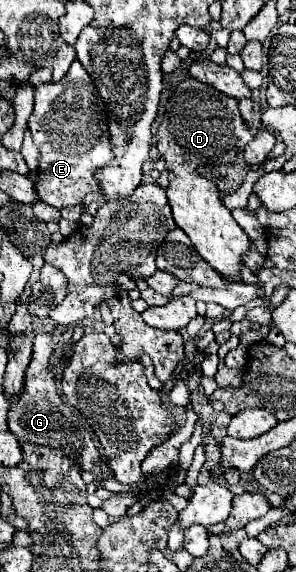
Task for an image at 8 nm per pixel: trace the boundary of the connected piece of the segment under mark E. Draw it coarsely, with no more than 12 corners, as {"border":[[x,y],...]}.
{"border":[[74,61],[34,89],[36,191],[62,209],[114,159],[108,115]]}

